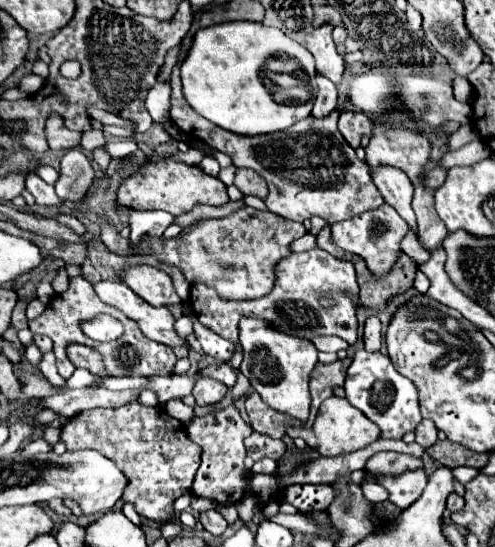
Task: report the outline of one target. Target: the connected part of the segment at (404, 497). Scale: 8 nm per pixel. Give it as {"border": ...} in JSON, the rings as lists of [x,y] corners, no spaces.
{"border":[[[404,472],[402,476],[396,476],[396,478],[392,476],[378,478],[378,476],[366,474],[366,478],[380,482],[388,490],[390,502],[400,510],[408,508],[416,498],[420,498],[420,492],[426,488],[426,482],[428,482],[426,472]]]}

